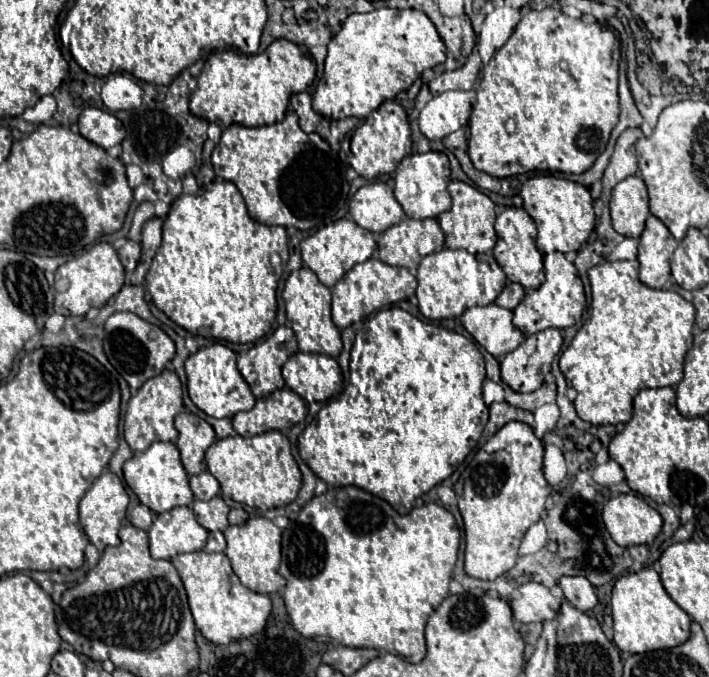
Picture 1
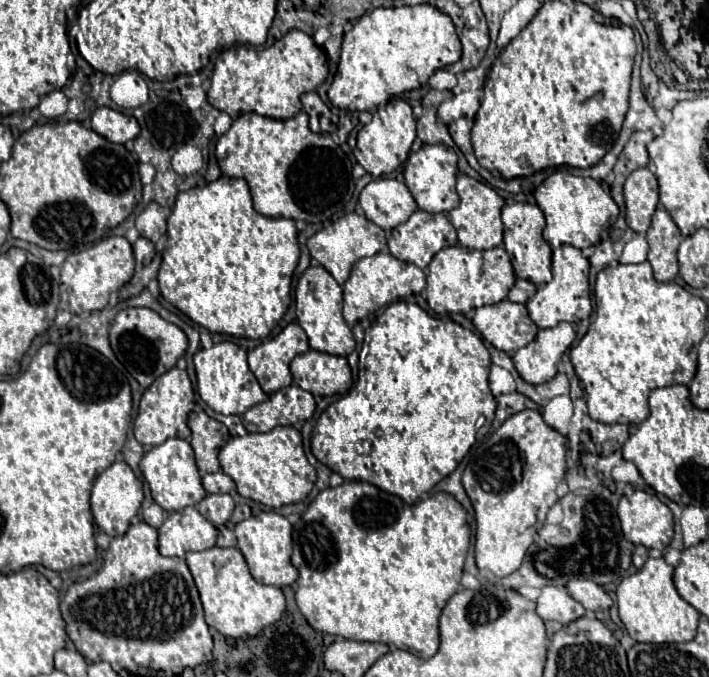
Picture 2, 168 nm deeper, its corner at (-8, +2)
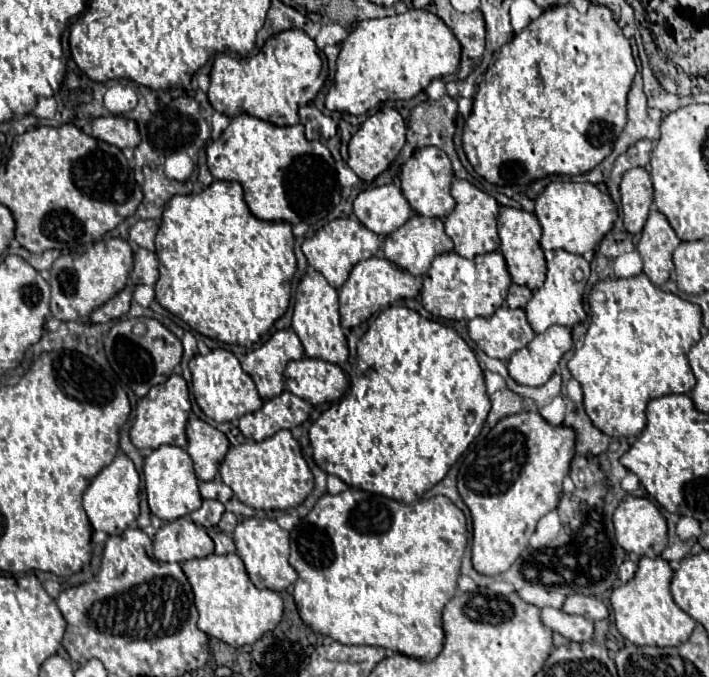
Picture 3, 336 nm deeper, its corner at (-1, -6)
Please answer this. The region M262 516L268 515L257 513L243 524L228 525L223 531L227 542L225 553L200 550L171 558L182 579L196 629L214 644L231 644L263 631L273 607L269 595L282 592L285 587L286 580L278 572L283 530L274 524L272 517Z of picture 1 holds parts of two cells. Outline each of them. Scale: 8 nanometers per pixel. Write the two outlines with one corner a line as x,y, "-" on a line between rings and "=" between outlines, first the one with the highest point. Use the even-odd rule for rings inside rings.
257,513
255,516
250,516
243,524
228,525
223,531
223,537
227,542
225,554
243,586
253,592
270,595
272,592
282,592
286,584
284,577
278,572
281,564
283,530
274,524
272,517
262,518
262,516
268,515
=
200,550
178,554
171,561
182,579
196,629
206,639
214,644
227,645
263,631
272,612
272,600
269,595
243,586
225,553

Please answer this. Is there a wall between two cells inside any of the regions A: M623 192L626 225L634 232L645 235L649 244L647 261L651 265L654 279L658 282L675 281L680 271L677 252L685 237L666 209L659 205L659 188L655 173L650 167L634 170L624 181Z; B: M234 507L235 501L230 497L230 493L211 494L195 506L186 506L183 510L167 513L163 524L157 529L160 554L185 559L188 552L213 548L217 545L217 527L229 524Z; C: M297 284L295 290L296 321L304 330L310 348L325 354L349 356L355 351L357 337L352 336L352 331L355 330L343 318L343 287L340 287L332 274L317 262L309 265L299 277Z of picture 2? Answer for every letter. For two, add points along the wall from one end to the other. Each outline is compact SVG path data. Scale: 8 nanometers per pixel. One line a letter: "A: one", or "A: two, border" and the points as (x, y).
A: two, border (659, 205), (651, 215), (649, 226), (644, 232), (645, 234)
B: two, border (195, 506), (205, 517), (216, 527)
C: one

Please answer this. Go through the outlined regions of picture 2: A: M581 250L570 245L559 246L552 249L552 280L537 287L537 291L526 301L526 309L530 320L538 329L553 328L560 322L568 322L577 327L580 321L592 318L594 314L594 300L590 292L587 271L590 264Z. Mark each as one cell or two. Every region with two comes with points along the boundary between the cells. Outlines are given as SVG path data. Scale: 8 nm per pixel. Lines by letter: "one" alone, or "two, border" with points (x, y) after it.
A: one

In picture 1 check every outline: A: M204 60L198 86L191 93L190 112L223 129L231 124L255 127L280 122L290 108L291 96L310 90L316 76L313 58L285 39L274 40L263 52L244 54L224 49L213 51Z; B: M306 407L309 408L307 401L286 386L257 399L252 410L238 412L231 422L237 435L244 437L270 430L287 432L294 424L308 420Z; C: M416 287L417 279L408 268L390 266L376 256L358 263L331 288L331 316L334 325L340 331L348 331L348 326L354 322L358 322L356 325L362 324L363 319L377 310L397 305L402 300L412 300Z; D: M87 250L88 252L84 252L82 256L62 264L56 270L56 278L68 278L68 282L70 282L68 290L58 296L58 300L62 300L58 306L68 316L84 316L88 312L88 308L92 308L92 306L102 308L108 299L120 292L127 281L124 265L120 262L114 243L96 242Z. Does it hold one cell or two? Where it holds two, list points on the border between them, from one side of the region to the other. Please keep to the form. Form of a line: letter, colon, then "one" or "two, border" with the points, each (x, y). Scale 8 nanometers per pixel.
A: one
B: one
C: one
D: one

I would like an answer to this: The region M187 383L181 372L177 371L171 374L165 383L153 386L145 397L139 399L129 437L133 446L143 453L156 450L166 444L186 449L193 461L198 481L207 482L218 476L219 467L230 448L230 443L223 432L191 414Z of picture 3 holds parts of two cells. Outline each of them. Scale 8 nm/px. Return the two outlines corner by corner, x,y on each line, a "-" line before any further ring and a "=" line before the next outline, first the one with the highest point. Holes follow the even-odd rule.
177,371
171,374
165,383
153,386
145,397
138,400
136,416
129,432
133,446
143,453
156,450
166,444
187,448
186,424
192,413
187,383
181,372
=
193,414
186,424
186,436
186,451
191,456
198,481
213,480
230,448
227,436

